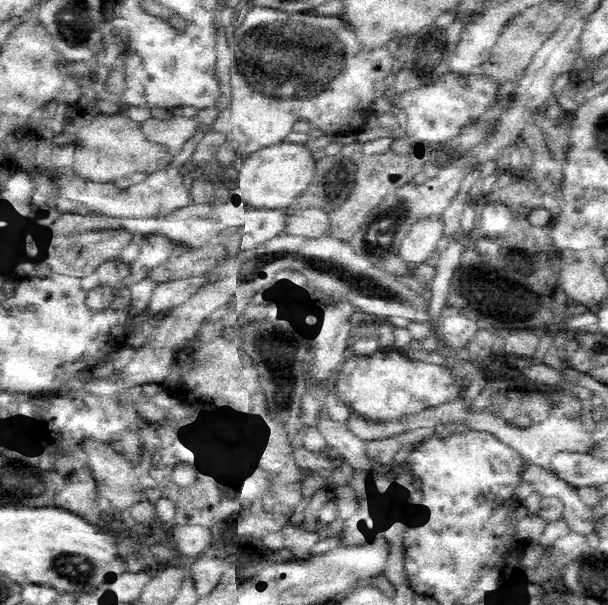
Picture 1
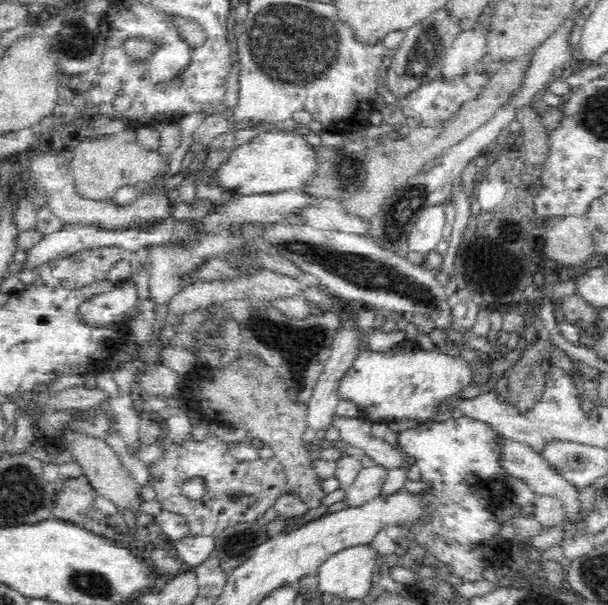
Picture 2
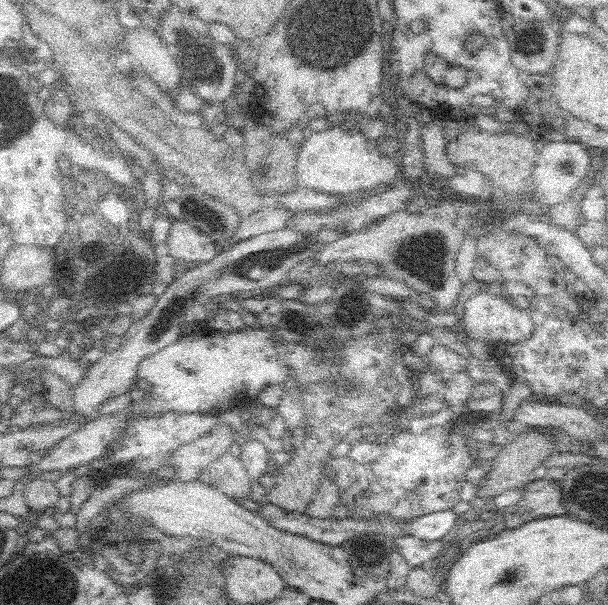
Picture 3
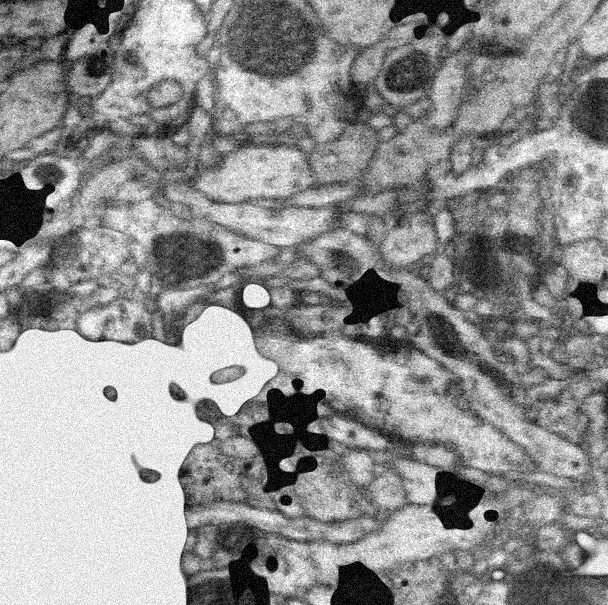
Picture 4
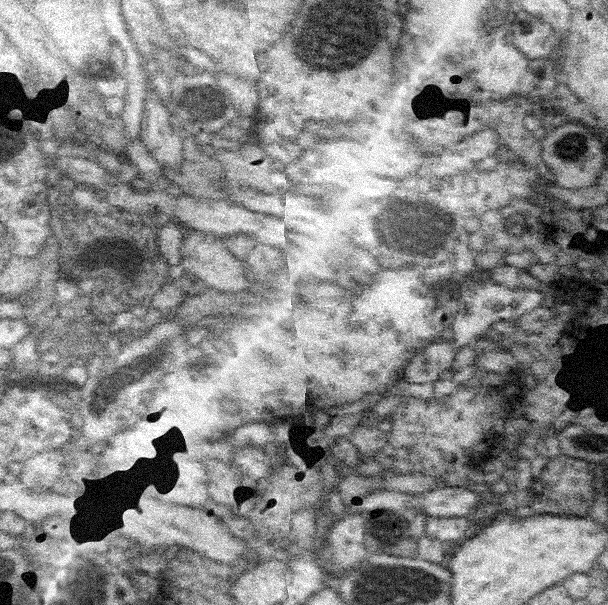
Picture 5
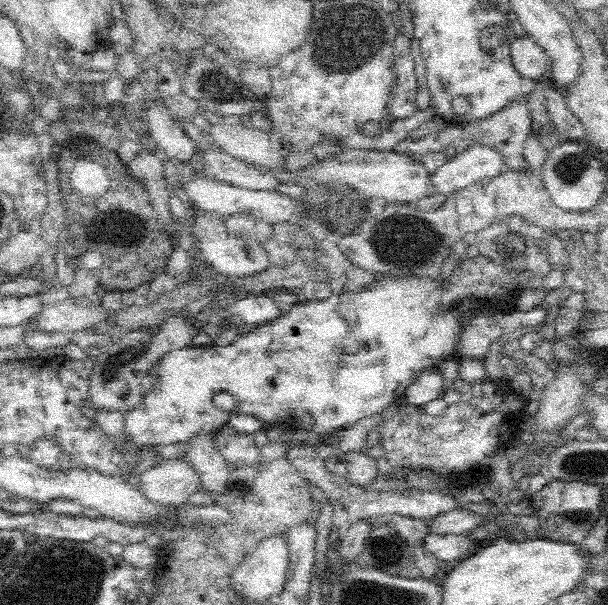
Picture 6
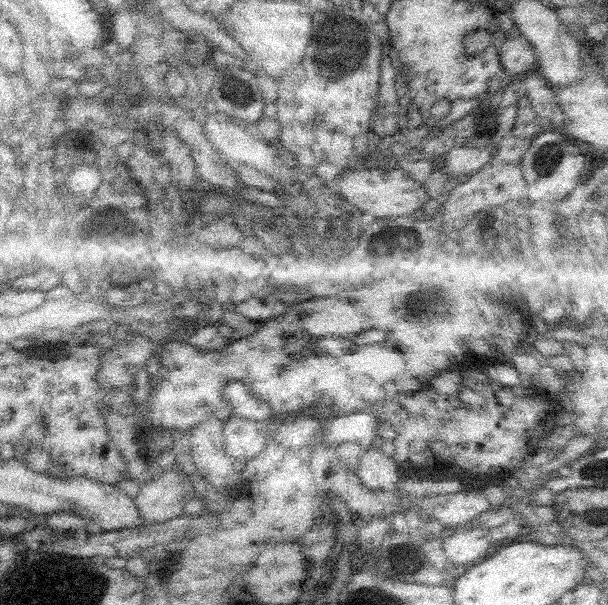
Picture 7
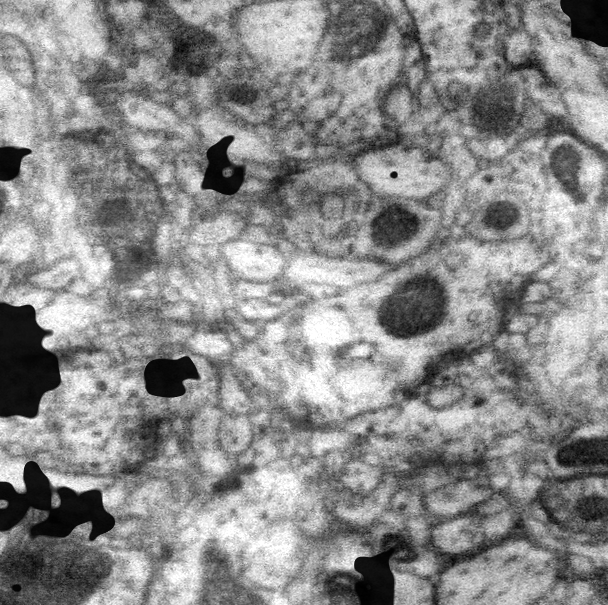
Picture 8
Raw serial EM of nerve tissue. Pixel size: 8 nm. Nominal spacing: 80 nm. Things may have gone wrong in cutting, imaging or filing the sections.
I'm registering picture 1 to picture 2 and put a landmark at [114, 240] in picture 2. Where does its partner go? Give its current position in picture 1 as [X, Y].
[121, 224]

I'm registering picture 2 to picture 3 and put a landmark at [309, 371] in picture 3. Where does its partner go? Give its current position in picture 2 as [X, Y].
[307, 390]

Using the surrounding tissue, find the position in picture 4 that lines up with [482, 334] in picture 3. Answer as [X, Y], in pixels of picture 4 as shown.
[126, 329]

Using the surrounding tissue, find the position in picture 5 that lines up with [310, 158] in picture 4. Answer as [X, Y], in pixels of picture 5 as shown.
[293, 149]

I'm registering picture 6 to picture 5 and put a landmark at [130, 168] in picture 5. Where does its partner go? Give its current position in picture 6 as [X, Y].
[134, 148]

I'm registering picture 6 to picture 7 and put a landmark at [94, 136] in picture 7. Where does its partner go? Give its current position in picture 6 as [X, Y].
[95, 135]

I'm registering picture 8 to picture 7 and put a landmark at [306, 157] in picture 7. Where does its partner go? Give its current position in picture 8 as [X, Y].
[312, 143]

